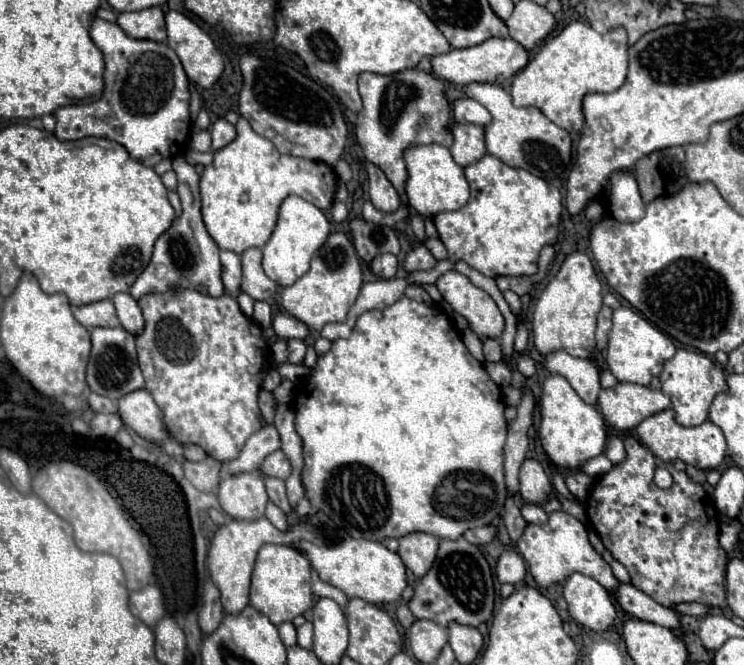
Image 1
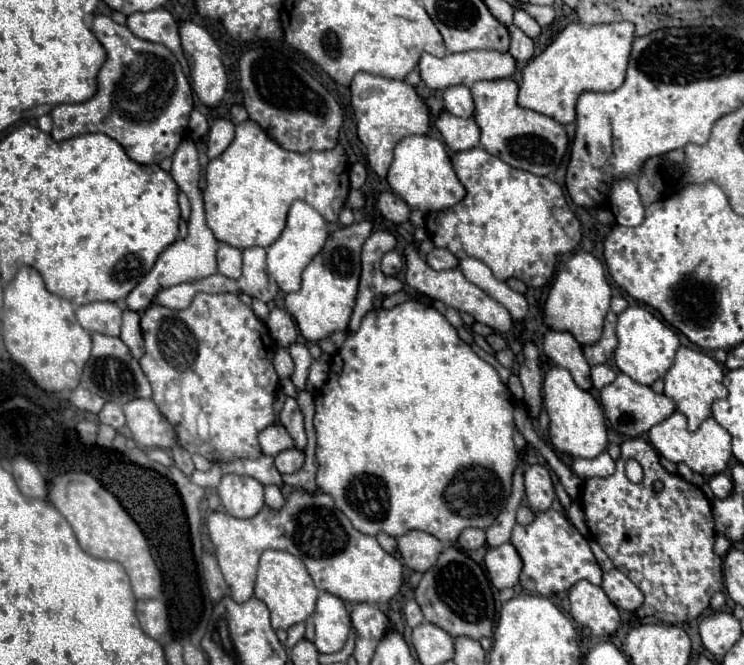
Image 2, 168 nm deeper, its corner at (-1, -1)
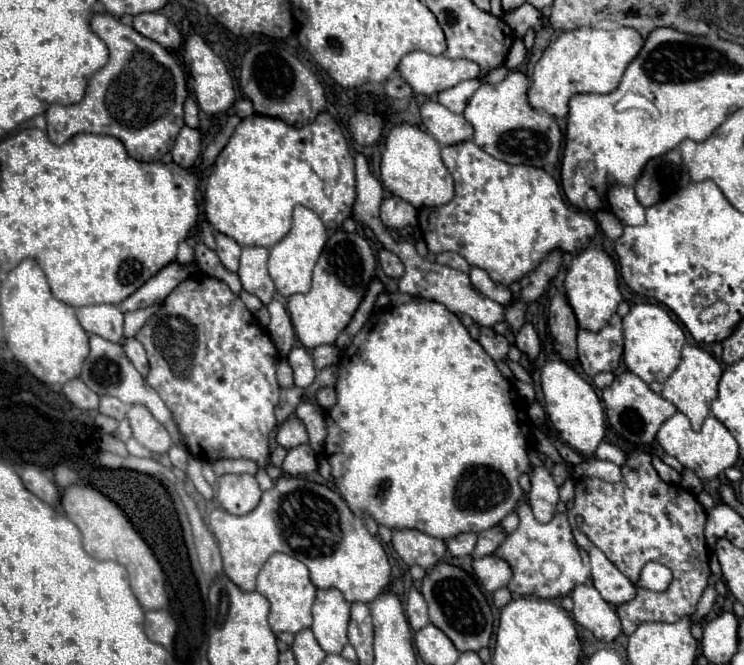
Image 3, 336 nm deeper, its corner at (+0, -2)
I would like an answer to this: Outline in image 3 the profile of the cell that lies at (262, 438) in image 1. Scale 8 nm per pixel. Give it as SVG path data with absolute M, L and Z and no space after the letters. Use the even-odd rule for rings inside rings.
M290 416L284 424L280 424L276 440L284 448L294 448L294 446L300 446L300 444L308 442L308 432L296 416Z

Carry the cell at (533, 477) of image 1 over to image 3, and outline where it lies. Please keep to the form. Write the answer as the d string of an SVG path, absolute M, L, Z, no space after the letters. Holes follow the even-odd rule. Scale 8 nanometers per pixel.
M541 465L532 470L532 490L528 493L528 502L532 506L534 518L538 522L550 522L556 514L556 504L560 502L558 486L548 469Z

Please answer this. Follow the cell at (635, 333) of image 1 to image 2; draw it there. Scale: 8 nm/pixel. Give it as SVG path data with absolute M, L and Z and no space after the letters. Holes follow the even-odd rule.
M639 304L627 307L623 313L619 313L617 341L619 343L613 353L615 365L621 369L621 373L643 385L651 385L655 379L661 379L665 375L679 347L679 337L675 335L675 331L669 329L663 321L659 321L647 307Z

